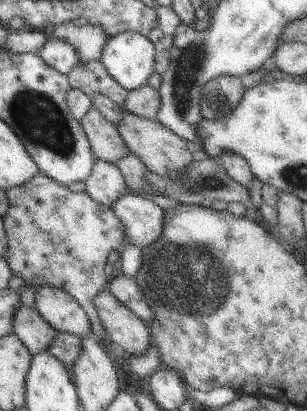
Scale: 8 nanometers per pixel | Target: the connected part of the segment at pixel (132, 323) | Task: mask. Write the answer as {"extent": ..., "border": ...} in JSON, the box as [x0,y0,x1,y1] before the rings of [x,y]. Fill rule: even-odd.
{"extent":[95,291,152,355],"border":[[[101,291],[95,297],[100,321],[110,340],[128,355],[144,355],[152,344],[149,326],[134,311],[118,301],[110,291]]]}

